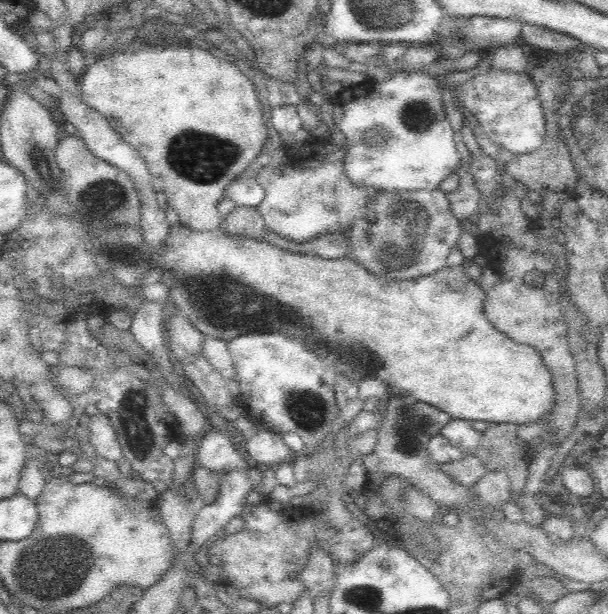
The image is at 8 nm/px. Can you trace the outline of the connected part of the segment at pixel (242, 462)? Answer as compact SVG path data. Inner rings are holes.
M212 429L206 433L206 437L200 441L196 451L196 461L200 467L208 471L228 473L228 471L244 471L252 463L238 451L236 445L232 445L232 433L230 429Z

